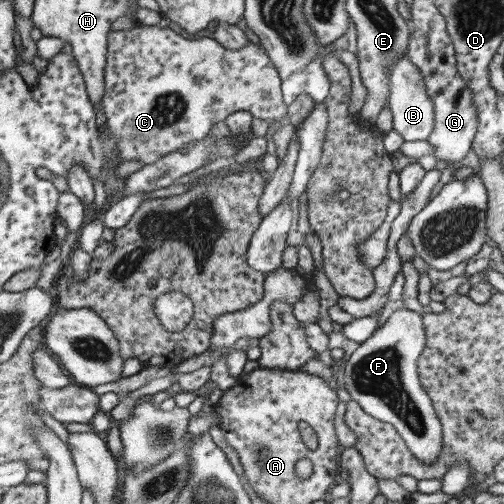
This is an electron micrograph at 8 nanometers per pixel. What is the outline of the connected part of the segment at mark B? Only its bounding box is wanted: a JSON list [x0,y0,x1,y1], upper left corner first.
[388,54,434,142]

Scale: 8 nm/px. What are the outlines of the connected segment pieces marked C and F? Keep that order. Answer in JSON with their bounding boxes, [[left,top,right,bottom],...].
[[102,24,288,165],[341,309,442,464]]

